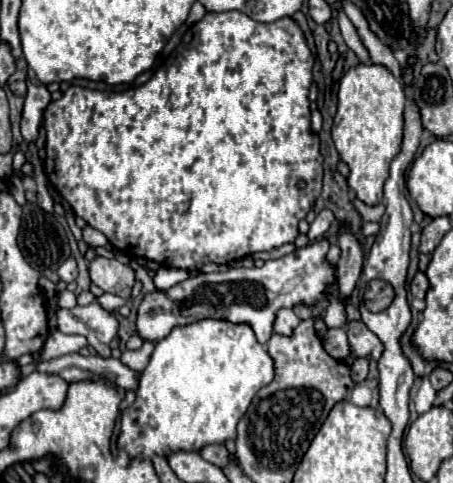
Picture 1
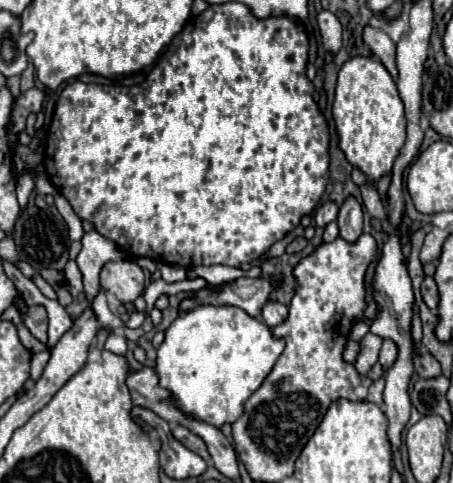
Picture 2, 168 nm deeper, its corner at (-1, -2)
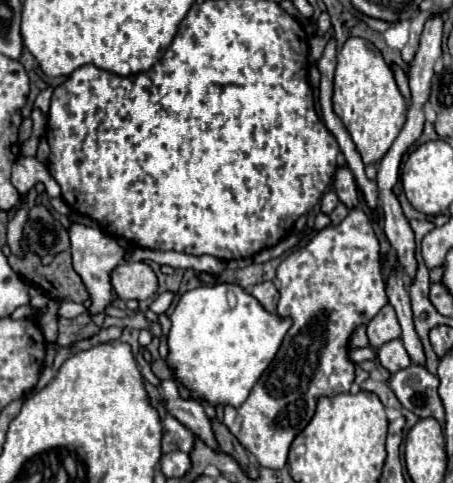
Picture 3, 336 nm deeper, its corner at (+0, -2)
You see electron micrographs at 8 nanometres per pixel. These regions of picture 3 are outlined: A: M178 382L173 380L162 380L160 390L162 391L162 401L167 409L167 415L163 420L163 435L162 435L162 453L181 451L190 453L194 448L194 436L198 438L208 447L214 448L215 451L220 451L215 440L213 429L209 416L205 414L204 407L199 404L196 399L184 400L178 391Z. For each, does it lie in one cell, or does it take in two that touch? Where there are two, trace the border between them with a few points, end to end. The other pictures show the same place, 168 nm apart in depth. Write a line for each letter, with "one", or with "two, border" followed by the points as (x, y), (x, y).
A: two, border (167, 413), (172, 414), (194, 435)

